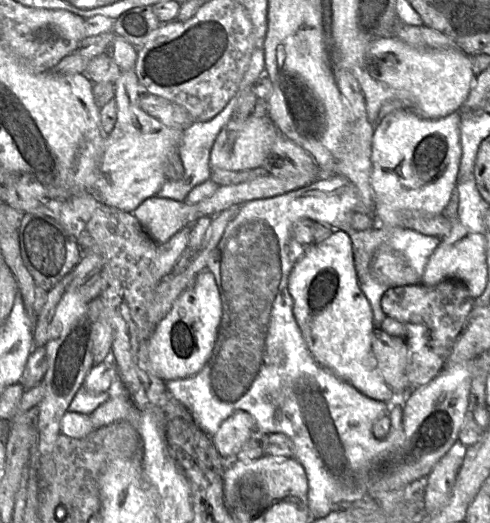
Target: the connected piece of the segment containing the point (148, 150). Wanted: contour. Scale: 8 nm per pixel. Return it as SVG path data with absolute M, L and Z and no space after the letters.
M134 70L121 72L114 86L114 100L118 108L117 122L113 131L106 138L105 150L99 165L93 193L109 207L133 213L144 201L157 196L167 181L165 164L172 151L176 150L178 152L183 132L165 126L156 118L148 115L140 107L139 100L144 91Z

